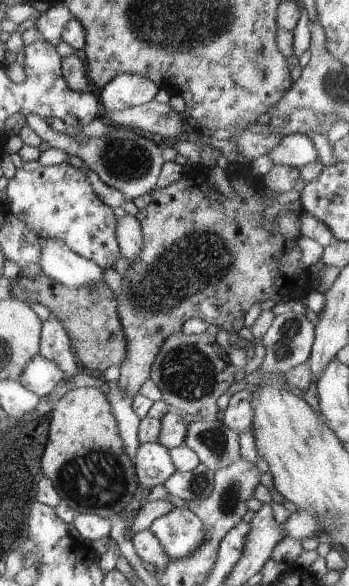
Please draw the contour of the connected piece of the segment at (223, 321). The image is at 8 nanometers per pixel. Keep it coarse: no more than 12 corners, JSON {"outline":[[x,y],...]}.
{"outline":[[190,169],[135,215],[116,296],[132,399],[190,318],[228,333],[310,291],[296,239]]}

